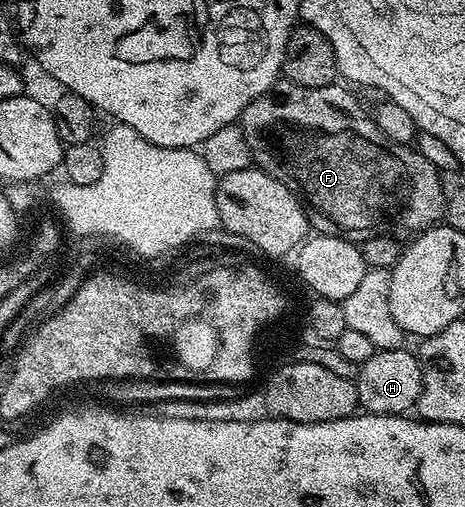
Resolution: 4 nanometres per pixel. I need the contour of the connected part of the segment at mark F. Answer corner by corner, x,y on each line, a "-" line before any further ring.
279,83
271,92
263,93
249,107
245,107
241,124
249,147
255,145
252,157
259,153
255,165
281,183
290,185
308,206
319,205
327,217
335,217
333,227
336,234
349,241
362,243
370,237
381,237
392,232
391,228
403,213
403,225
418,235
444,220
447,211
448,190
443,190
441,171
419,153
418,148
399,145
382,133
374,120
359,106
359,101
350,93
350,88
336,83
329,87
297,87
290,83

